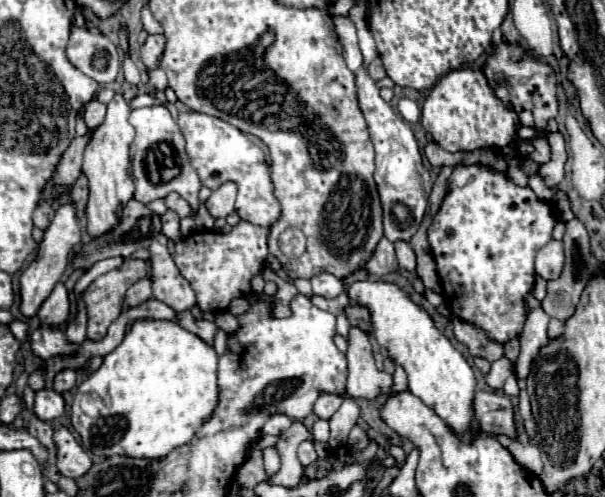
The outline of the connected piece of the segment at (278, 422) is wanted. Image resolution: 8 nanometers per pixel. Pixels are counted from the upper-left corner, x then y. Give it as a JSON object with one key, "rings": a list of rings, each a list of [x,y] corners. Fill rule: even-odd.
{"rings":[[[273,414],[267,422],[265,422],[265,426],[263,426],[263,432],[265,434],[281,434],[281,432],[285,432],[289,426],[291,426],[291,418],[289,416],[283,416],[283,414]]]}

